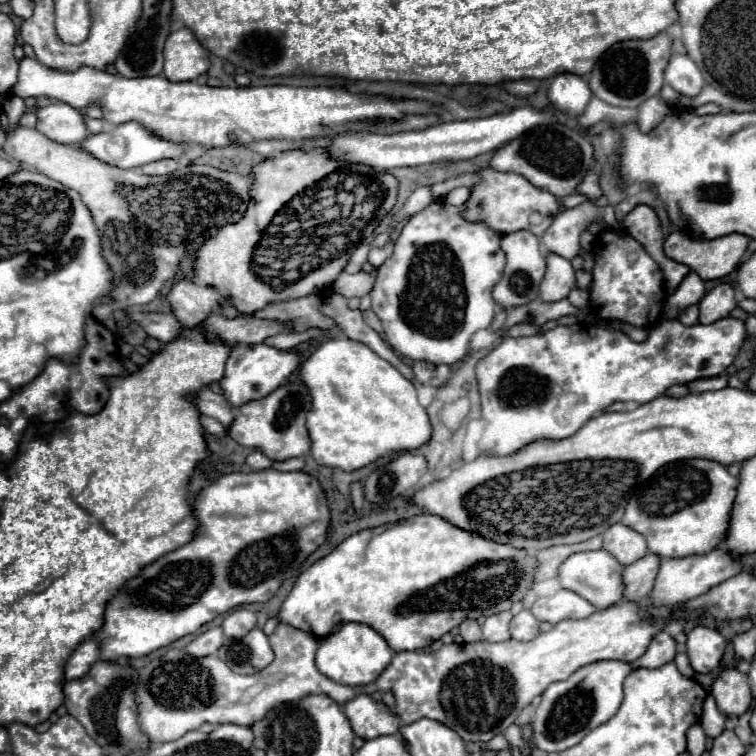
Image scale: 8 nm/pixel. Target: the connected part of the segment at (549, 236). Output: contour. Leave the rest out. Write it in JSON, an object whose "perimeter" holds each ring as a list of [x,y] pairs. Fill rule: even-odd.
{"perimeter":[[[585,200],[575,208],[567,208],[557,214],[553,224],[543,234],[543,244],[549,252],[561,254],[563,258],[571,260],[579,254],[579,236],[585,232],[593,222],[597,222],[603,230],[607,224],[601,218],[601,212],[593,200]]]}

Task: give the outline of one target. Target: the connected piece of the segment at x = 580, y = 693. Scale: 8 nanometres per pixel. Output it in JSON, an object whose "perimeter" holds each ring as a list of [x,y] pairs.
{"perimeter":[[[593,662],[579,668],[563,682],[553,682],[543,694],[531,722],[535,746],[545,752],[563,752],[575,746],[587,732],[607,722],[621,706],[623,680],[631,672],[627,662]]]}

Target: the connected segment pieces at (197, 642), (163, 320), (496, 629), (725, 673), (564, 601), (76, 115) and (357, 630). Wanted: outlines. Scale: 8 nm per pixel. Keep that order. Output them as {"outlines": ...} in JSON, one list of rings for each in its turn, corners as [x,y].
{"outlines":[[[[213,626],[205,632],[201,632],[187,648],[185,652],[193,654],[193,656],[209,656],[209,654],[215,654],[219,648],[221,648],[221,642],[225,640],[225,634],[219,626]]],[[[131,312],[131,318],[153,338],[163,344],[177,340],[183,332],[183,324],[175,318],[175,314],[141,314]]],[[[499,612],[499,614],[487,616],[483,626],[481,626],[483,640],[487,640],[487,642],[509,640],[511,638],[511,634],[509,634],[509,618],[513,618],[511,612]]],[[[723,666],[711,686],[717,708],[727,716],[739,716],[751,706],[751,688],[747,674],[733,666]]],[[[559,590],[553,596],[537,598],[535,604],[531,606],[533,616],[539,622],[549,622],[549,624],[557,624],[567,618],[587,618],[595,610],[597,608],[591,602],[587,602],[585,598],[581,598],[571,590]]],[[[65,102],[41,108],[37,112],[37,130],[59,144],[79,144],[89,136],[83,114]]],[[[341,624],[333,634],[319,642],[317,650],[317,668],[331,680],[347,686],[365,686],[377,680],[377,676],[389,666],[393,652],[387,642],[365,624]]]]}

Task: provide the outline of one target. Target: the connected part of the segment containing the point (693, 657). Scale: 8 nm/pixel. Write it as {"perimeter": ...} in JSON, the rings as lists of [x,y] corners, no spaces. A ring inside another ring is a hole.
{"perimeter":[[[697,624],[687,634],[687,656],[691,666],[699,674],[709,674],[721,666],[727,640],[715,630]]]}

